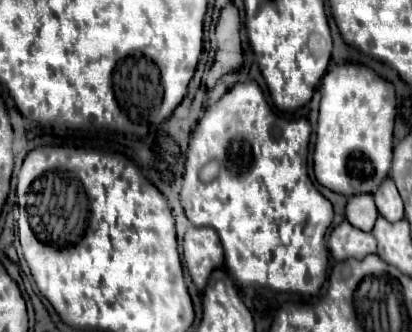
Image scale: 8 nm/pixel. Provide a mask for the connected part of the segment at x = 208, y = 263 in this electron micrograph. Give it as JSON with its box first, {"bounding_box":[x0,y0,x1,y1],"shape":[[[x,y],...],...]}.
{"bounding_box":[183,226,223,292],"shape":[[[189,226],[183,238],[183,258],[193,284],[203,292],[209,274],[223,266],[223,246],[215,230]]]}

